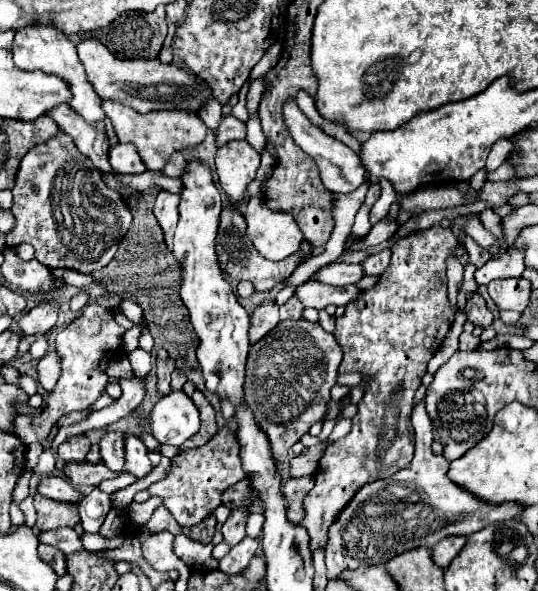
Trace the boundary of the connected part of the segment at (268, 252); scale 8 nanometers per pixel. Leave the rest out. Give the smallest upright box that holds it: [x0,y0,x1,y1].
[244,199,304,261]

